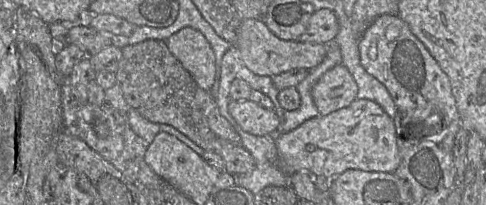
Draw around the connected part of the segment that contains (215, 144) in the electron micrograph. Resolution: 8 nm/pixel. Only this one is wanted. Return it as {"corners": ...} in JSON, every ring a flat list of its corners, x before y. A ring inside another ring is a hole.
{"corners":[[148,39,137,44,126,45,121,48,121,51,122,57,116,73,117,83,126,103,131,108,153,123,167,124,174,127,205,151,217,153,222,142,228,142,219,139,208,125,208,115,217,107,215,98,210,95,209,91,201,89,195,83,191,75,169,51,166,41]]}

